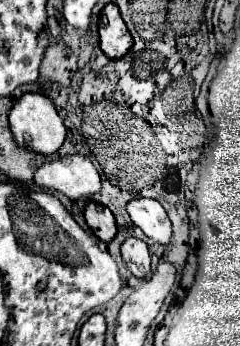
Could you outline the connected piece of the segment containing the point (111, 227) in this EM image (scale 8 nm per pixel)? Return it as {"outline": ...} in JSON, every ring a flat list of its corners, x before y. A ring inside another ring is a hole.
{"outline":[[88,201,86,209,84,209,84,219,98,239,110,241,116,235,116,221,114,221,114,215,108,207]]}

